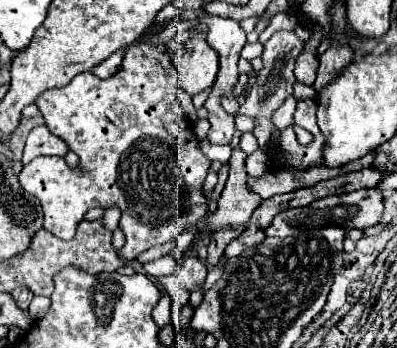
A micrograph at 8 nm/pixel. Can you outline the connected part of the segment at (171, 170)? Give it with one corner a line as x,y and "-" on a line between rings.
165,21
165,23
161,23
161,25
155,25
153,29
149,29
149,31
141,37
139,43
131,45
131,47
127,49
125,57
123,57
123,63
121,63
119,71
117,71
113,77
109,77
109,79
99,79
99,77
95,77
91,71
89,71
89,73
79,73
77,77
73,77
73,81
71,81
69,85
65,85
65,87
61,87
61,89
49,89
49,91
45,91
41,97
37,97
37,103
35,103
35,105
39,107
39,111
41,111
41,115
43,115
43,119
45,119
45,125
49,127
49,131
51,131
53,135
61,137
61,139
67,143
67,147
79,157
79,163
81,163
79,169
71,170
64,157
43,156
37,157
35,161
31,161
25,165
23,171
19,173
19,183
21,183
21,187
23,187
27,193
35,195
35,197
41,201
41,207
43,207
43,227
45,227
49,233
53,233
55,237
69,241
69,239
75,235
75,229
77,229
77,225
79,225
79,221
83,219
83,213
85,213
87,209
91,209
91,207
103,207
103,209
105,209
105,207
109,207
109,205
117,205
117,207
121,209
119,227
121,227
121,231
123,231
123,235
125,235
125,245
123,245
123,249
121,249
121,257
127,259
127,261
133,261
133,259
135,259
139,253
143,253
145,249
149,249
149,247
153,247
153,245
161,245
161,243
173,241
183,229
187,229
189,225
197,223
197,221
205,215
205,211
207,211
207,199
205,199
201,187
203,187
203,181
205,181
205,177
207,177
207,171
209,171
211,161
209,161
209,159
201,153
201,149
199,149
199,141
197,141
197,137
195,137
195,133
193,133
192,122
186,122
185,115
181,116
180,114
182,110
178,102
178,75
171,62
173,61
173,57
171,57
171,51
169,51
169,43
151,43
151,37
157,37
169,23
171,23
171,21

